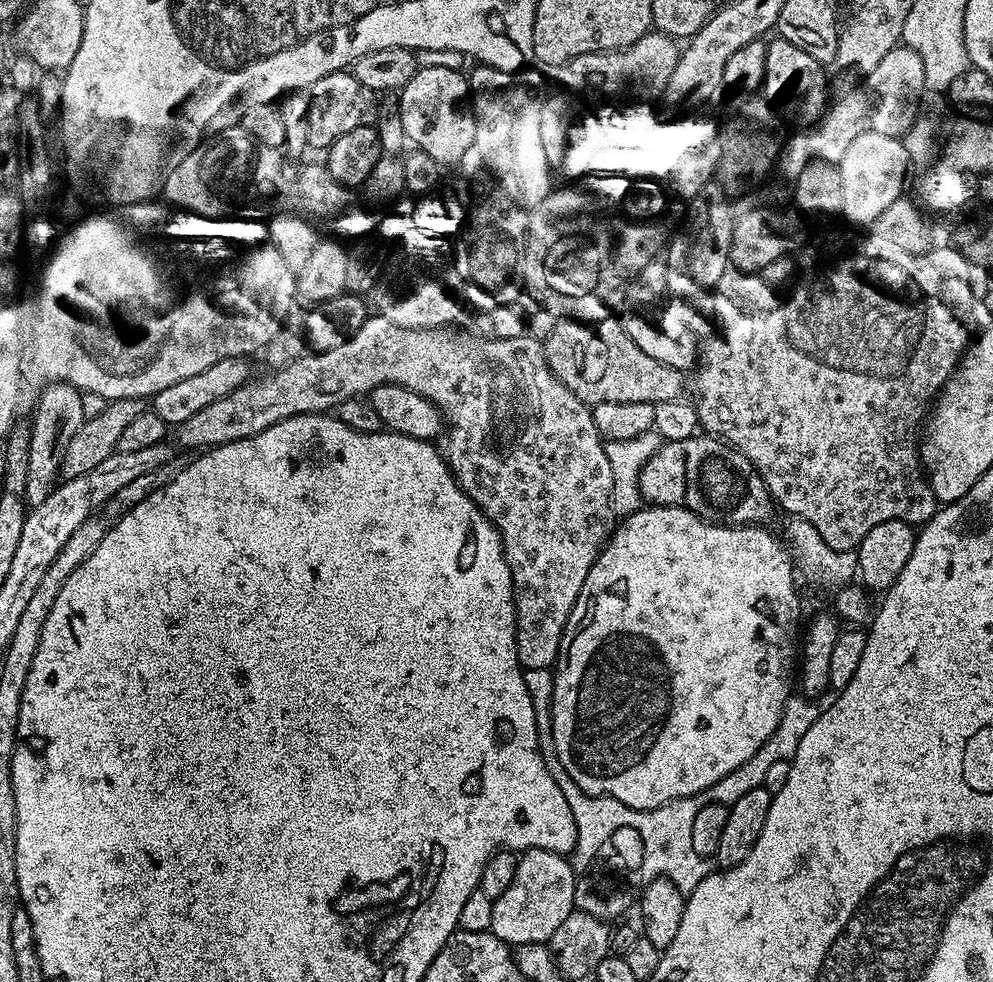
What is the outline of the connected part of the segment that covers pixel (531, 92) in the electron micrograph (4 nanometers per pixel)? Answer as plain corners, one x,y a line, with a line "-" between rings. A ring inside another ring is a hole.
476,66
468,76
470,89
470,107
476,118
475,151
480,151
482,159
488,163
494,179
500,183
499,191
508,196
517,206
531,210
542,202
554,189
554,174
546,162
546,150
542,146
542,106
544,101
540,87
544,80
535,72
535,67
529,66
518,72
507,72
487,66

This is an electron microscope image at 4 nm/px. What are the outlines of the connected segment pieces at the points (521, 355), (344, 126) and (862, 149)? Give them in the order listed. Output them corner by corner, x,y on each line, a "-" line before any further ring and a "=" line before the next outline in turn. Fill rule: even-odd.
369,315
368,320
362,322
359,330
349,340
342,342
342,346
334,346
334,350
326,350
325,352
303,354
284,367
269,371
270,374
265,380
260,380
257,384
255,382
243,384
241,388
234,390
234,394
226,394
226,398
218,398
218,402
213,402
211,406
198,410
198,414
186,418
186,422
175,425
174,436
176,432
176,442
174,441
174,444
180,450
188,450
184,448
200,448
196,450
216,448
220,444
229,444
235,440
250,438
291,416
305,416
308,412
327,413
329,410
335,409
336,405
343,400
348,400
351,396
367,394
380,384
406,386
410,390
430,398
440,407
440,411
444,413
447,423
450,425
447,431
443,433
438,444
444,461
448,464
448,469
456,477
458,487
474,503
480,505
485,516
500,531
500,540
504,544
506,562
510,566
510,574
512,575
512,589
516,595
516,649
518,650
520,667
523,669
552,668
556,663
556,657
560,655
560,643
562,642
564,627
570,618
574,602
582,590
582,582
586,582
586,574
590,574
590,566
594,566
594,562
600,556
600,551
608,543
614,531
614,517
610,506
610,490
614,486
614,478
610,475
610,462
606,458
606,450
604,449
606,441
603,436
598,434
598,426
594,426
591,407
583,404
548,368
548,363
544,357
544,346
541,341
534,339
529,334
518,338
506,338
505,340
486,338
479,334
459,336
455,332
456,330
452,326
447,328
403,328
402,326
394,326
394,322
390,322
390,318
385,316
=
351,71
331,72
326,78
318,78
308,92
310,98
309,113
307,115
309,149
320,148
327,150
332,142
349,130
358,130
358,126
373,126
380,109
377,93
370,90
370,86
362,86
358,78
=
861,134
850,145
838,165
842,174
842,210
840,216
852,224
870,226
895,200
905,195
904,179
909,179
908,151
903,139
890,134

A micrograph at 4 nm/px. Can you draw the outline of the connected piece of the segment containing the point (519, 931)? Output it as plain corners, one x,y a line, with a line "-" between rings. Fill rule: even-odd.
529,848
520,856
514,882
498,899
491,901
490,930
506,945
548,942
558,926
574,911
577,873
565,857
550,850

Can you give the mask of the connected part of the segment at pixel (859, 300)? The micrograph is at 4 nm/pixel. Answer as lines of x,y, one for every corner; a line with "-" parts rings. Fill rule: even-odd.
875,238
867,239
836,240
833,244
809,243
800,251
784,256
758,272
724,272
712,297
714,320
720,323
720,336
699,349
698,367
694,372
694,403
700,428
707,435
716,436
746,454
766,482
773,501
779,507
781,504
788,516
806,519
818,530
826,545
840,551
859,548
862,538
866,538
866,534
870,534
870,530
882,522
901,520
913,526
923,526
937,512
937,498
928,485
928,477
920,463
922,425
940,389
952,377
952,372
973,339
972,308
977,307
972,293
972,267
954,246
933,246
922,254
906,254
906,250
882,244

